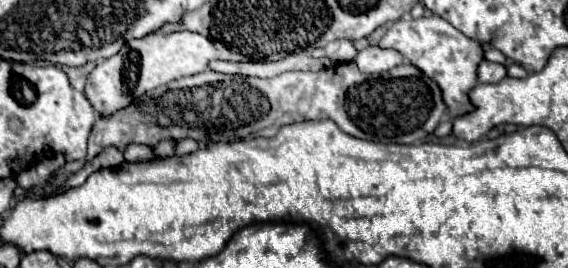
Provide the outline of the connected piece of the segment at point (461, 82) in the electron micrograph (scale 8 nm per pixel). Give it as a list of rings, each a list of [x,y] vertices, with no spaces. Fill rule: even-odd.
[[[428,16],[418,20],[398,20],[390,26],[388,34],[380,40],[382,48],[396,48],[402,52],[412,66],[422,70],[430,80],[438,82],[442,90],[442,100],[446,102],[446,108],[450,112],[450,118],[464,116],[472,112],[472,102],[468,98],[468,92],[478,82],[478,64],[484,60],[482,46],[476,40],[466,38],[460,30],[450,26],[444,18]]]

